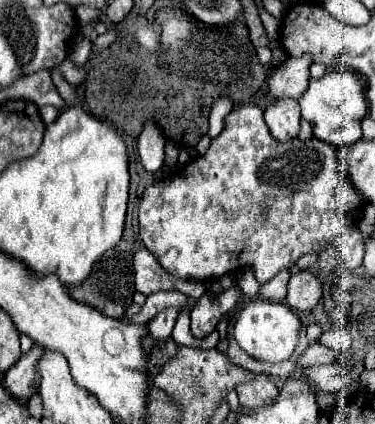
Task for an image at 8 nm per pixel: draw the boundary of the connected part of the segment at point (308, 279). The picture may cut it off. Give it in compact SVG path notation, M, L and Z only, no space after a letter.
M301 270L291 276L287 286L287 302L293 310L311 310L323 296L323 282L317 274Z

